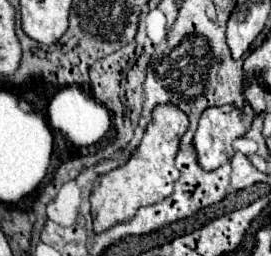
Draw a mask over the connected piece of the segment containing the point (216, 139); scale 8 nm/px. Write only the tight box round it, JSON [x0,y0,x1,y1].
[193,100,253,170]

